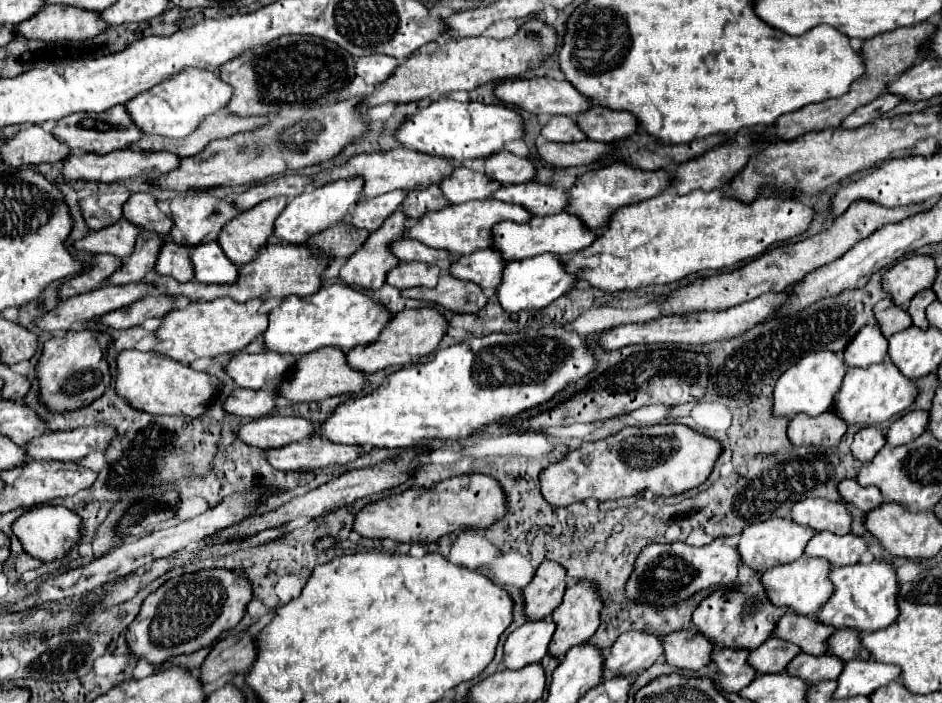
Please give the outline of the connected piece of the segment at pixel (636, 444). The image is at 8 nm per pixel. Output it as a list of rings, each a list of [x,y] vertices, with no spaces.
[[[680,423],[624,427],[602,441],[582,443],[562,461],[548,465],[540,473],[540,491],[552,507],[568,507],[590,497],[596,501],[634,497],[646,489],[672,497],[702,485],[712,473],[720,453],[720,441]]]

